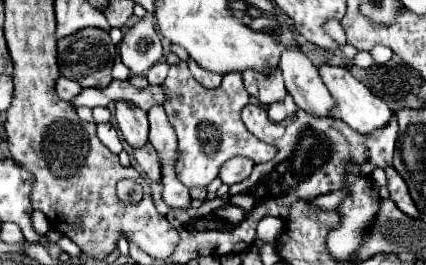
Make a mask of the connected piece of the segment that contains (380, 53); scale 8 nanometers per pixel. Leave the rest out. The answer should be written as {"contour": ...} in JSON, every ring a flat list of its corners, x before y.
{"contour":[[375,45,369,53,371,53,371,57,373,57,377,63,381,63,381,65,383,65,383,63,387,63,387,61,391,59,391,55,393,55,393,53,391,53,391,49,387,49,385,45]]}

